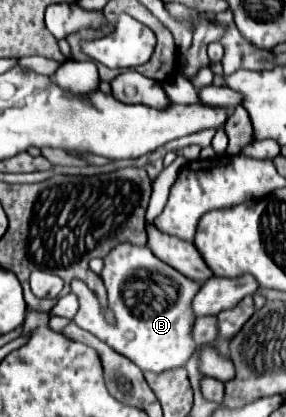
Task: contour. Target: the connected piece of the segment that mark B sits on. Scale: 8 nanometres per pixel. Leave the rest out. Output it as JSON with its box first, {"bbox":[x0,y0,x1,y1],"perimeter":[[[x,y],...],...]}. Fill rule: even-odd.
{"bbox":[71,244,199,372],"perimeter":[[[119,244],[105,258],[105,268],[101,278],[107,288],[107,304],[115,316],[115,322],[105,320],[103,304],[87,290],[87,286],[79,280],[73,280],[71,290],[79,296],[81,308],[73,322],[83,330],[95,334],[113,350],[129,358],[143,372],[167,372],[175,368],[183,368],[193,352],[197,350],[191,340],[191,326],[195,322],[191,312],[191,300],[199,292],[199,282],[191,282],[175,268],[167,266],[145,246]],[[167,280],[175,288],[175,292],[167,292]]]}

